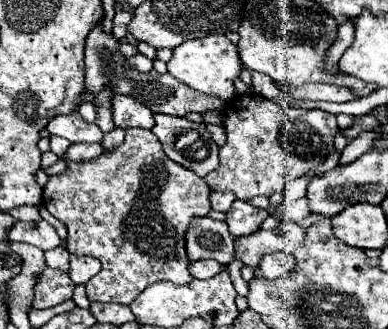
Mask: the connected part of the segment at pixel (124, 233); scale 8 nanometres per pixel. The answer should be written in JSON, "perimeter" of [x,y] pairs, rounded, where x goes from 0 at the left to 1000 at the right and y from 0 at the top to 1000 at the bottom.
{"perimeter":[[[330,389],[320,432],[289,462],[263,468],[232,498],[175,498],[175,517],[155,535],[129,535],[113,565],[113,626],[124,644],[170,681],[175,760],[186,772],[227,772],[263,790],[263,821],[227,851],[222,894],[237,918],[299,918],[340,924],[387,863],[433,851],[443,863],[495,857],[490,790],[479,772],[479,699],[510,657],[541,644],[541,571],[505,523],[443,492],[402,413],[387,395]]]}

